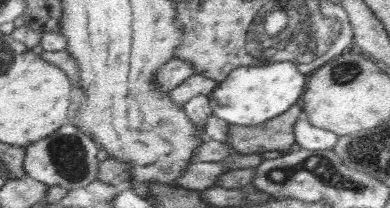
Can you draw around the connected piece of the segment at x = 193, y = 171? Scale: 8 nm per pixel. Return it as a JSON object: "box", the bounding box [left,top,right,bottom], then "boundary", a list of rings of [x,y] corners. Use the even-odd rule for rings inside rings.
{"box":[176,161,228,191],"boundary":[[[193,161],[181,172],[176,185],[202,191],[208,189],[208,187],[216,186],[216,181],[228,170],[222,161]]]}

